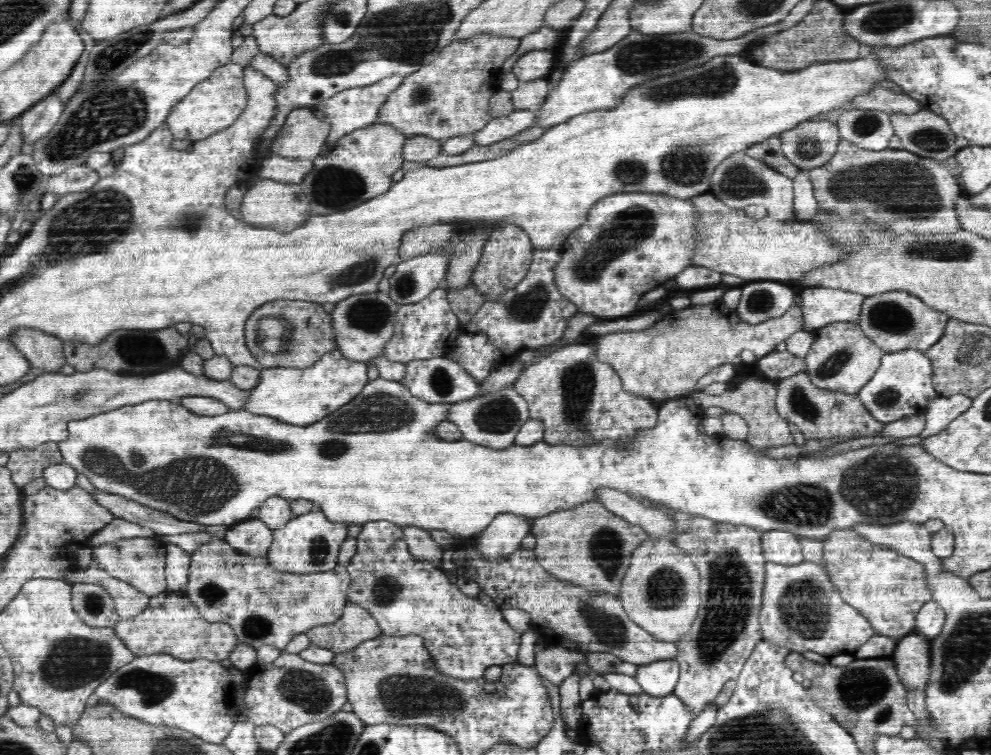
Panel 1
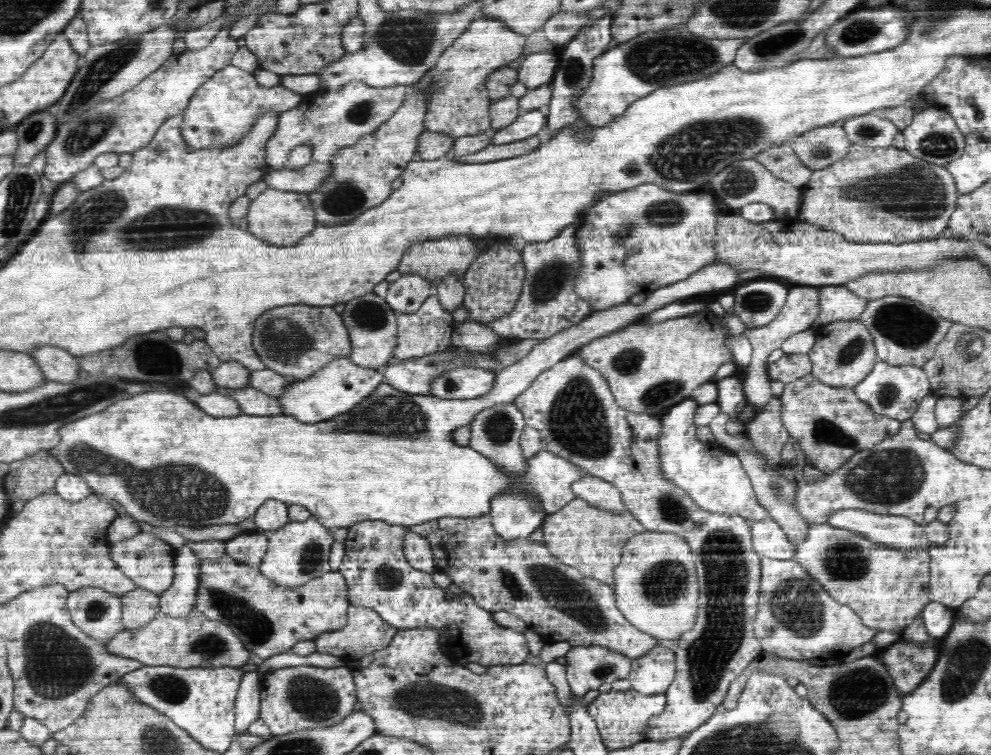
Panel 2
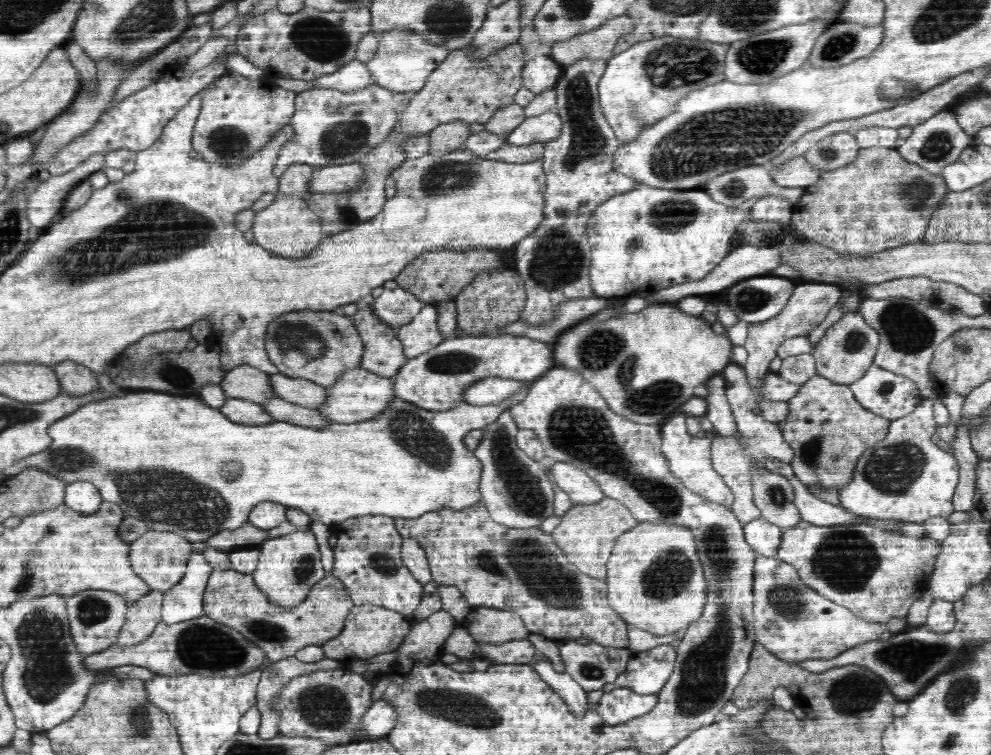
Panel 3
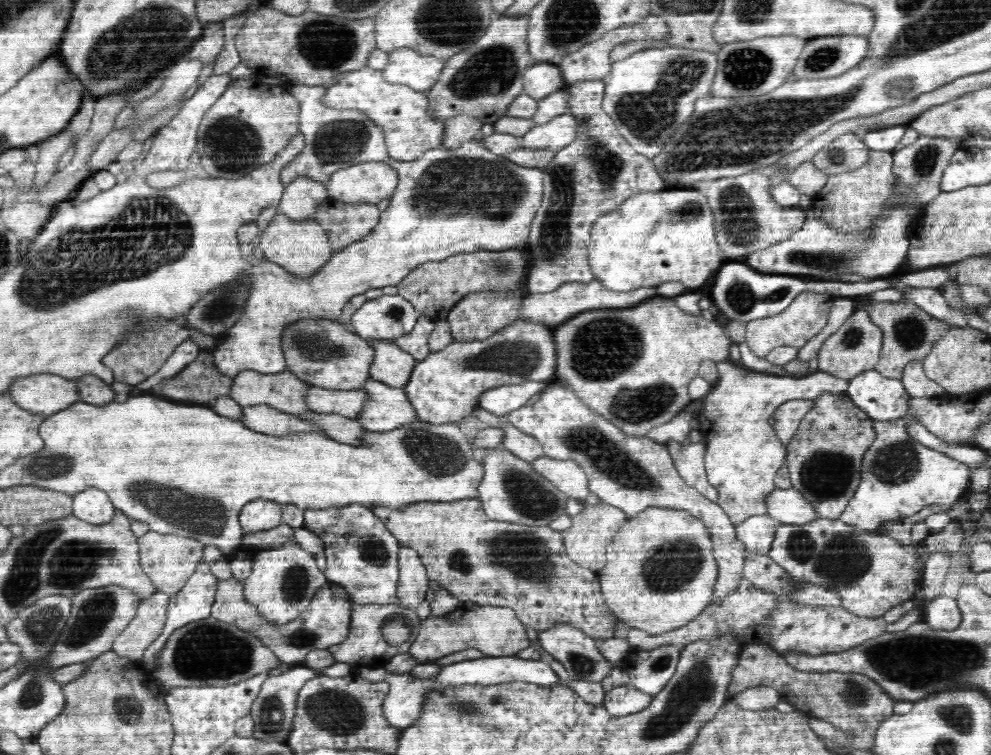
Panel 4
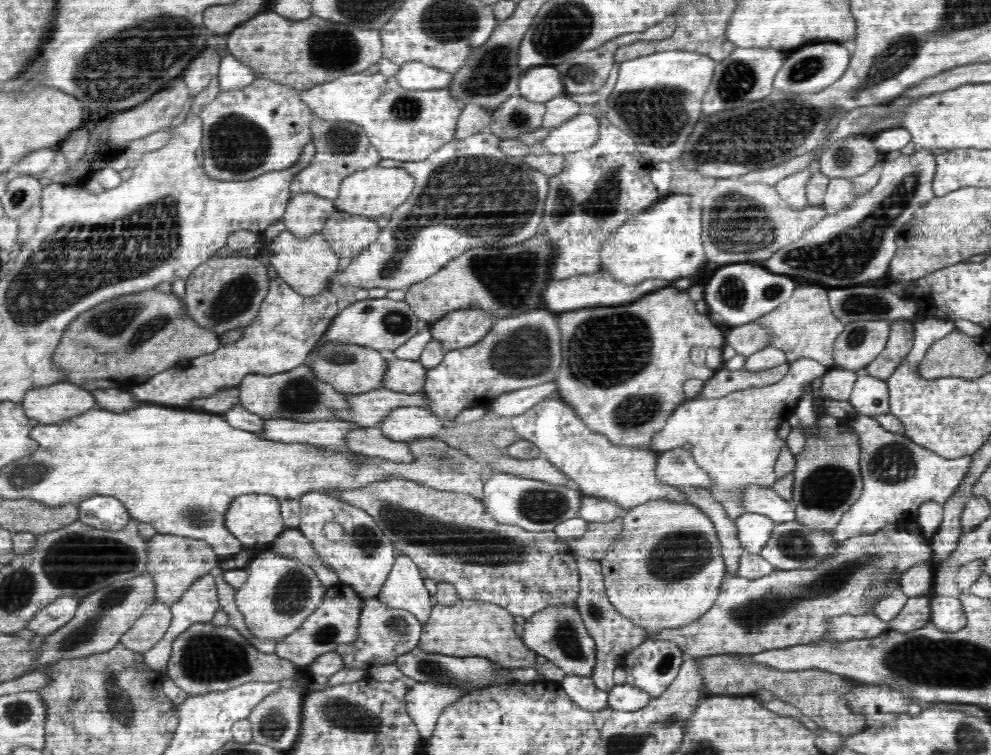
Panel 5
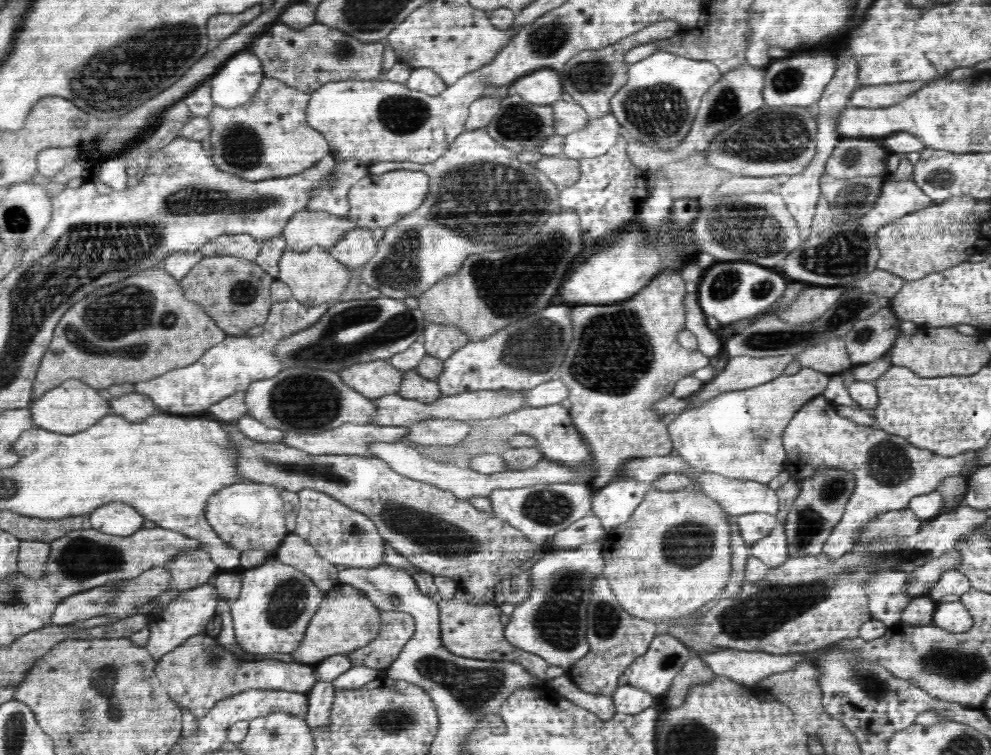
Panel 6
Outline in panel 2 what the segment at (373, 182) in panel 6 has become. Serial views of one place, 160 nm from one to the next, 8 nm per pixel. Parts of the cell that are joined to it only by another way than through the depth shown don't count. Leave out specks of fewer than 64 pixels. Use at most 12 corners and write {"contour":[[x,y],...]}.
{"contour":[[324,162],[298,170],[267,169],[264,181],[272,189],[308,192],[333,172]]}

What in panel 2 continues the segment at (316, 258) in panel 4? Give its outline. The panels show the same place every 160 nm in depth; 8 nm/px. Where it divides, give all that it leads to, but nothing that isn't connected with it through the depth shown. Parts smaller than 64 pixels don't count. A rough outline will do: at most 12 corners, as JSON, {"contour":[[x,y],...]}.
{"contour":[[269,187],[250,202],[248,230],[292,246],[318,224],[307,194]]}

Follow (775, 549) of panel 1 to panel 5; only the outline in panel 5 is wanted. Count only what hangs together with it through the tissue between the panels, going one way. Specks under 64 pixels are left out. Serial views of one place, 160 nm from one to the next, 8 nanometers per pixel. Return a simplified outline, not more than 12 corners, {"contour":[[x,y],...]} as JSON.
{"contour":[[744,513],[736,520],[746,551],[759,554],[775,522],[763,514]]}

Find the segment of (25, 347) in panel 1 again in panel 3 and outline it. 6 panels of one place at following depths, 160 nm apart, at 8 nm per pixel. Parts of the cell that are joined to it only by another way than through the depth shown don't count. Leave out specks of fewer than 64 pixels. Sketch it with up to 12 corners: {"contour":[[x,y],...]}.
{"contour":[[74,361],[52,367],[64,393],[100,389],[95,373]]}

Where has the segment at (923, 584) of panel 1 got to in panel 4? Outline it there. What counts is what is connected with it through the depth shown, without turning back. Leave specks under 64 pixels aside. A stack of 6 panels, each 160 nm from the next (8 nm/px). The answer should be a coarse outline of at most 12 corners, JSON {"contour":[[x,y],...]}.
{"contour":[[836,518],[781,523],[767,554],[796,582],[882,617],[910,600],[958,521],[915,550]]}

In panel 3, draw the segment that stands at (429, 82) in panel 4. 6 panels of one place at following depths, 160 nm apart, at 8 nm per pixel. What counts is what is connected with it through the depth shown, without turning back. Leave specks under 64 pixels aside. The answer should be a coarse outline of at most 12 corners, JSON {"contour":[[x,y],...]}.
{"contour":[[404,26],[375,30],[376,84],[418,91],[451,52]]}

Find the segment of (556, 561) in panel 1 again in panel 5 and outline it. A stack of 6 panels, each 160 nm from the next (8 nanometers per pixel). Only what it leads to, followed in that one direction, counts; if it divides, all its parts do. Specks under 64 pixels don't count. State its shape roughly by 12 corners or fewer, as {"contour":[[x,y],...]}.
{"contour":[[623,516],[590,522],[569,542],[575,555],[604,558],[622,530]]}

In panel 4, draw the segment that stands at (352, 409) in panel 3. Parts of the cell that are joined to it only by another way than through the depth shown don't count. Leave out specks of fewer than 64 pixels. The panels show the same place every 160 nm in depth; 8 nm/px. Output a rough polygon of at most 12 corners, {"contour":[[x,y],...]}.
{"contour":[[375,379],[358,420],[365,431],[384,433],[419,420],[402,389]]}

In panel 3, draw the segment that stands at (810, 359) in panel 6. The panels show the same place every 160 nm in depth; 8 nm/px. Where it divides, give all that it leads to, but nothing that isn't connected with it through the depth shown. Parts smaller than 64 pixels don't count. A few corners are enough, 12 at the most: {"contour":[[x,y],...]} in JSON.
{"contour":[[797,284],[776,318],[749,323],[747,382],[760,388],[775,349],[808,336],[841,288]]}

